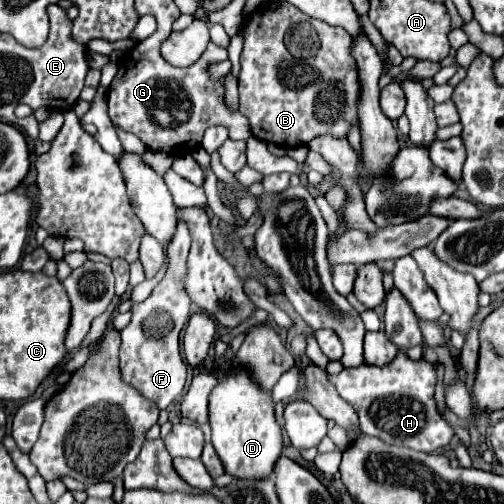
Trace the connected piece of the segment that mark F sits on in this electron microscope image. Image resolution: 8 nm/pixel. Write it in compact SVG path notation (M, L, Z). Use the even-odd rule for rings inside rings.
M179 223L173 241L167 245L169 267L165 277L143 303L133 305L131 323L125 329L121 329L119 359L121 359L123 381L133 385L143 397L155 401L159 409L167 409L179 397L187 379L187 367L179 355L179 333L191 313L191 303L189 303L191 299L183 289L189 245L191 245L191 235L187 223Z

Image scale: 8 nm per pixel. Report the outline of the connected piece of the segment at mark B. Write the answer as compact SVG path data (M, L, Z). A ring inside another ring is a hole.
M281 1L277 11L253 13L245 25L245 45L241 55L241 73L239 73L239 107L241 113L251 121L251 131L257 139L299 147L307 145L317 135L335 135L347 137L347 129L357 121L357 99L359 99L359 79L357 65L349 53L353 37L347 35L341 27L331 27L321 19L313 19L291 3Z

